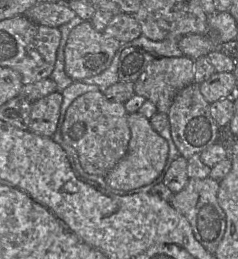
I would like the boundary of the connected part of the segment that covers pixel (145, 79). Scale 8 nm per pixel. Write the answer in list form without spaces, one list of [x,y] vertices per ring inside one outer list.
[[[182,56],[156,58],[134,83],[135,95],[151,101],[158,112],[168,114],[175,95],[194,83],[195,61]]]

